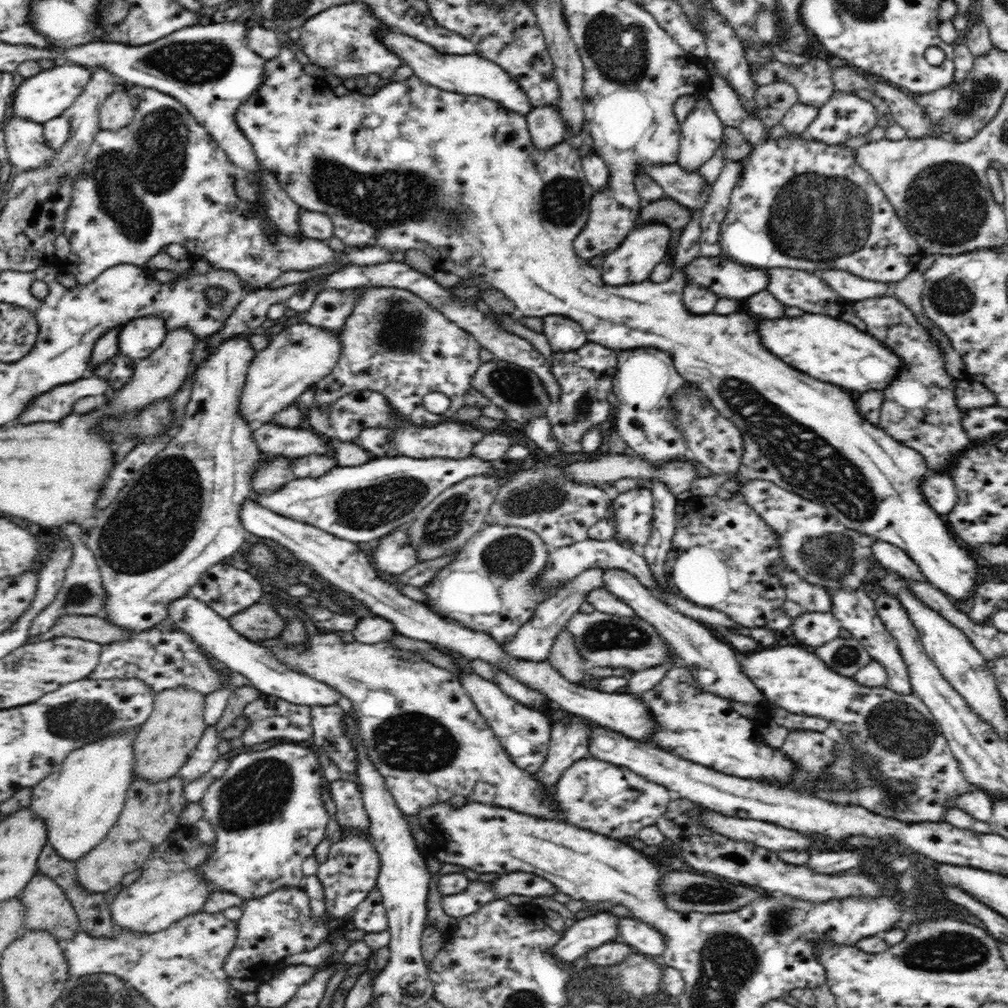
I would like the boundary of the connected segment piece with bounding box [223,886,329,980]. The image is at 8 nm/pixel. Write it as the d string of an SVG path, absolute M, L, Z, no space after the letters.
M305 887L280 888L263 898L246 901L240 907L242 917L238 920L238 936L234 949L223 963L226 975L231 978L260 980L272 964L288 955L302 951L310 952L328 939L329 931L324 927L325 916L319 921L311 918L309 897Z

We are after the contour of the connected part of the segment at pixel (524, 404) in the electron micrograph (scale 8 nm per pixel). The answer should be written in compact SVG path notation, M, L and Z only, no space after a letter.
M498 358L483 362L476 369L471 378L471 386L486 398L489 398L491 404L502 408L508 420L513 420L523 425L530 423L533 419L544 417L546 408L552 404L550 395L546 393L546 386L544 386L536 371L526 369L520 365L515 366Z

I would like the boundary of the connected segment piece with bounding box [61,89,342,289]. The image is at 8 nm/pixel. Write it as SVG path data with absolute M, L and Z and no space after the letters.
M145 89L139 104L132 120L124 128L119 128L115 131L100 129L100 132L96 134L92 144L90 144L90 148L88 148L86 162L82 166L80 178L76 180L75 186L72 188L72 198L70 198L64 232L62 232L68 237L70 242L70 254L61 267L65 268L67 272L72 273L77 283L88 284L107 268L120 263L145 266L146 262L153 256L156 256L164 245L168 246L172 243L184 245L191 257L204 258L209 263L212 263L212 266L218 267L218 269L234 271L242 280L246 280L246 284L254 286L257 289L264 289L268 284L274 282L278 276L284 274L284 272L288 272L288 270L300 270L300 272L304 272L315 269L318 266L328 266L328 264L340 262L342 254L333 251L323 241L308 238L304 234L301 237L290 237L276 229L277 237L273 243L270 241L270 237L264 231L265 222L259 218L255 206L250 201L242 200L236 194L234 188L235 176L246 175L246 171L240 169L240 167L234 165L228 159L228 155L218 146L218 143L214 141L206 128L196 121L196 117L180 101L176 100L172 95L164 94L163 91Z

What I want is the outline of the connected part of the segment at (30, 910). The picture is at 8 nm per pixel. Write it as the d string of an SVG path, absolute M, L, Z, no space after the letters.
M36 874L31 881L24 887L24 890L18 895L22 900L22 907L26 909L26 918L24 918L24 932L26 931L46 931L58 941L71 940L80 931L80 922L74 907L64 894L64 891L58 886L58 883L49 876Z

